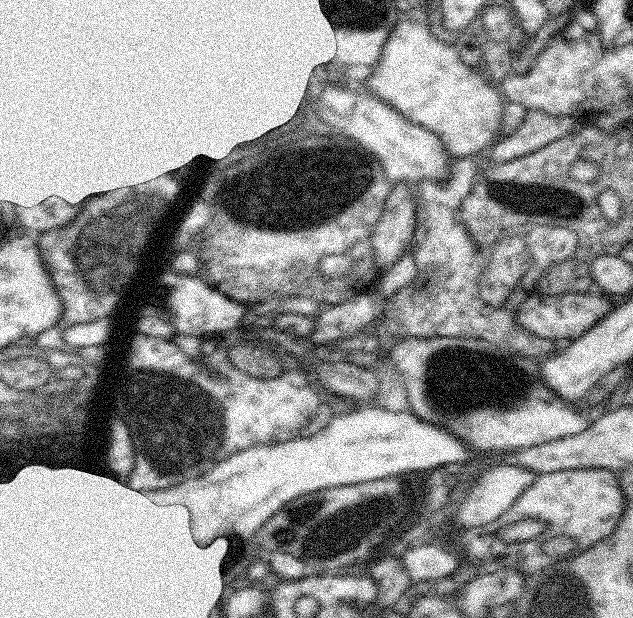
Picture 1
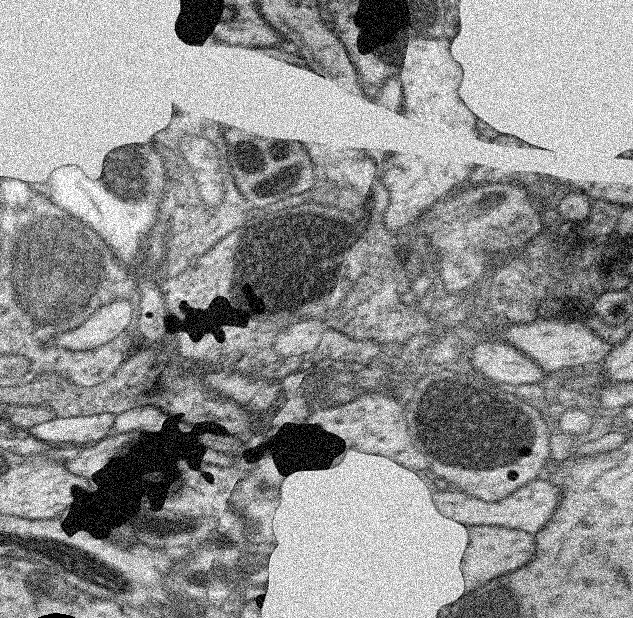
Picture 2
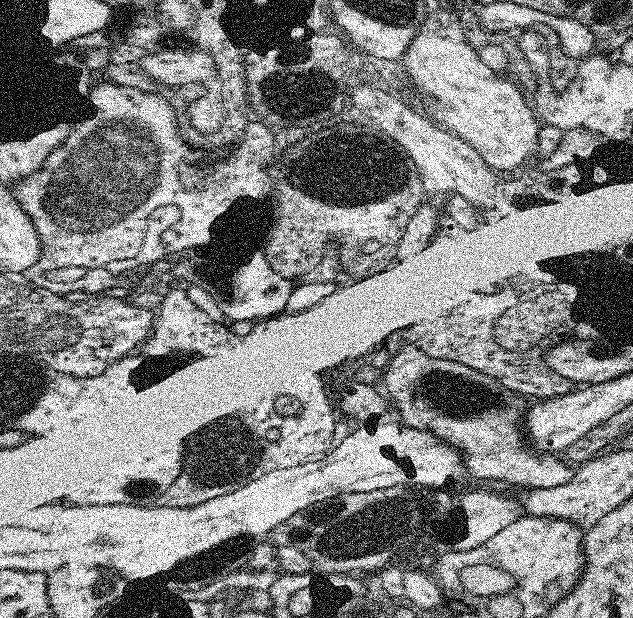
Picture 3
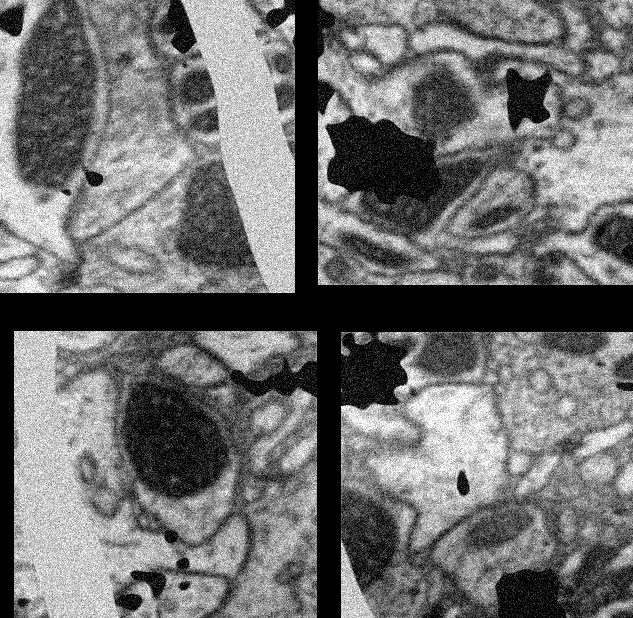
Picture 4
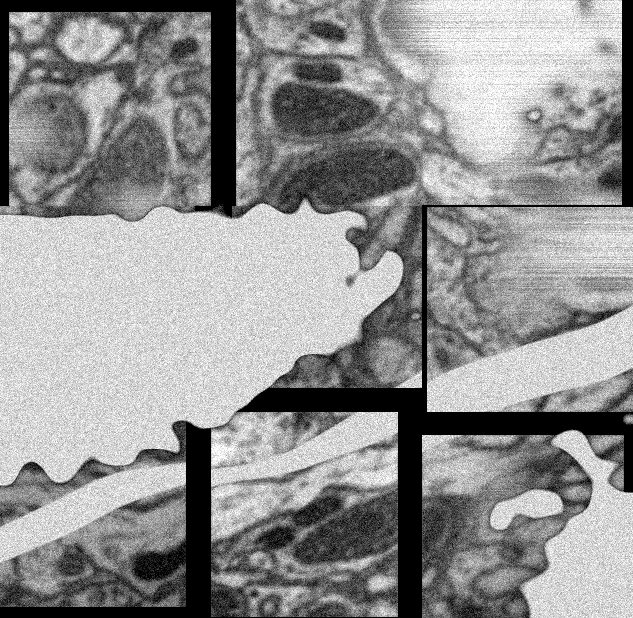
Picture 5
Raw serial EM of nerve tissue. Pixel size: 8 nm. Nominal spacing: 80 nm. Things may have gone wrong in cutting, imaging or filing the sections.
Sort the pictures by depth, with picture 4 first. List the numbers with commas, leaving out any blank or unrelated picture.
4, 2, 1, 3, 5

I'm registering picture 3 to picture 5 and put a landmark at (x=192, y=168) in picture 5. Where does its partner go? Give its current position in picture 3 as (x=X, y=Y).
(x=216, y=143)

